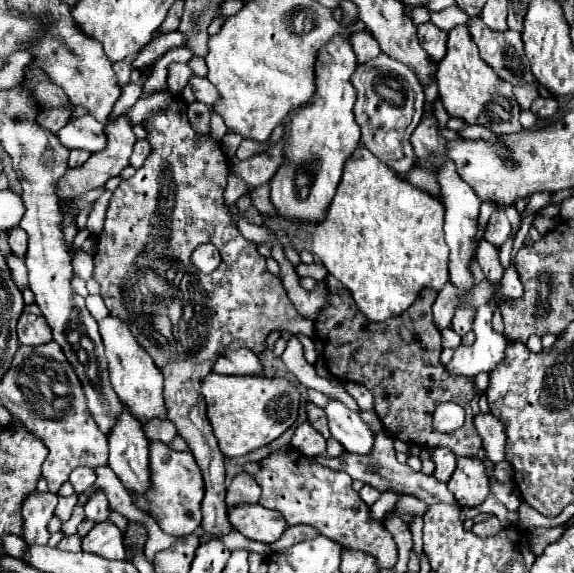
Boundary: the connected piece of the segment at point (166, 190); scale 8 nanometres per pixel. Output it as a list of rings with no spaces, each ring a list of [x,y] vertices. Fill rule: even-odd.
[[[181,98],[173,100],[173,106],[165,112],[155,114],[147,122],[149,142],[153,146],[151,156],[145,164],[135,172],[133,178],[123,180],[119,188],[113,192],[113,198],[107,208],[105,228],[97,238],[97,254],[95,254],[95,274],[93,278],[101,284],[101,298],[111,316],[117,316],[121,322],[129,326],[133,336],[145,352],[153,358],[155,366],[161,370],[165,378],[165,406],[167,418],[173,420],[177,434],[187,442],[193,452],[197,466],[203,472],[205,480],[205,498],[201,504],[203,522],[201,528],[207,536],[221,538],[231,532],[231,524],[227,520],[227,504],[225,504],[225,468],[223,468],[223,452],[217,446],[211,424],[205,412],[205,400],[201,396],[201,380],[211,372],[213,362],[221,352],[249,348],[255,354],[265,352],[265,340],[271,330],[287,330],[291,334],[313,336],[313,320],[303,318],[291,300],[287,298],[281,280],[271,276],[265,268],[265,258],[257,252],[255,242],[245,240],[223,200],[223,190],[227,186],[229,164],[221,150],[221,146],[207,134],[199,134],[189,126],[187,104]],[[211,242],[221,256],[221,264],[211,272],[199,272],[191,262],[191,252],[203,244]]]

